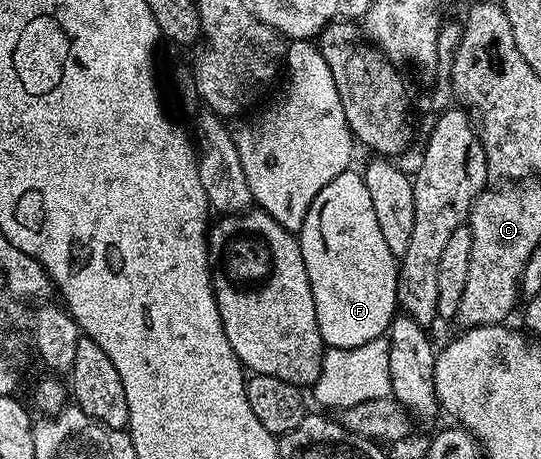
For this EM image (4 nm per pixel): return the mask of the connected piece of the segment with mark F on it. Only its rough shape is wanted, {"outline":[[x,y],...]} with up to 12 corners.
{"outline":[[364,175],[319,190],[299,233],[319,334],[382,339],[399,260]]}

